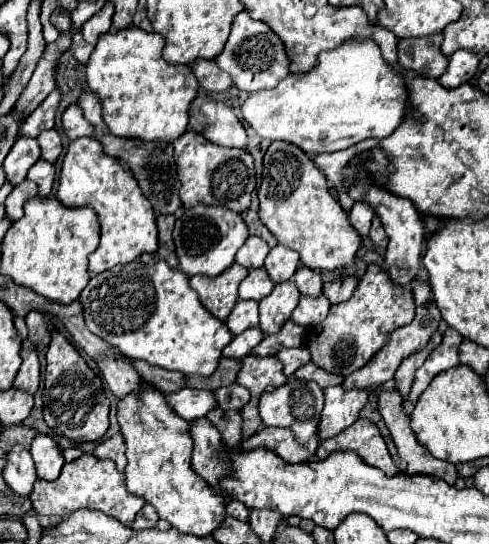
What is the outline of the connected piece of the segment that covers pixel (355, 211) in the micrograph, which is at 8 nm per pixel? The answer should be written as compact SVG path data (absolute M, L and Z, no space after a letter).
M359 201L359 203L353 205L353 209L351 209L351 213L349 213L349 223L353 225L353 229L355 229L361 237L365 237L365 235L369 233L369 229L371 229L371 219L373 219L373 215L375 215L375 211L371 209L371 205Z

